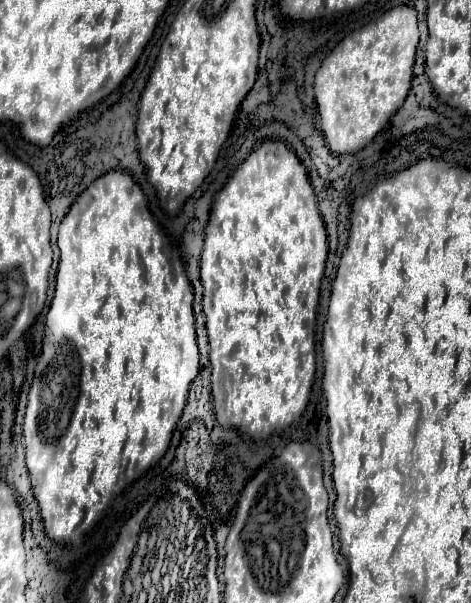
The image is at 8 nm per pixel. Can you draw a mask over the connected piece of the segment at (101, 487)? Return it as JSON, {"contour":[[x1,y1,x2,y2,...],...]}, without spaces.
{"contour":[[113,169,101,177,97,177,73,203,65,219,59,227,59,269,57,269,57,285,55,285,55,297,51,301,51,307,45,317,45,337,43,337,43,349,35,365,35,377,29,391,27,401,27,413,23,423,23,435,25,435,25,451,27,451,27,469,29,479,33,485,35,499,39,501,39,509,45,521,45,531,53,541,59,543,77,543,83,539,87,531,93,529,97,519,105,513,109,501,113,495,121,493,123,487,127,487,131,481,141,477,151,465,155,465,167,451,171,433,183,413,187,393,191,383,197,377,199,371,199,349,197,349,197,337,195,337,195,317,193,317,193,289,183,265,183,257,177,245,173,245,159,223,153,219,145,195,139,185,135,185,131,173]]}

